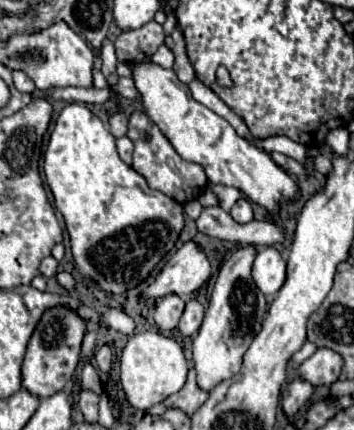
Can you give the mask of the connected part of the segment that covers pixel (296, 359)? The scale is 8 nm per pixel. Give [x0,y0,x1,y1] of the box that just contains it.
[291,341,317,363]

